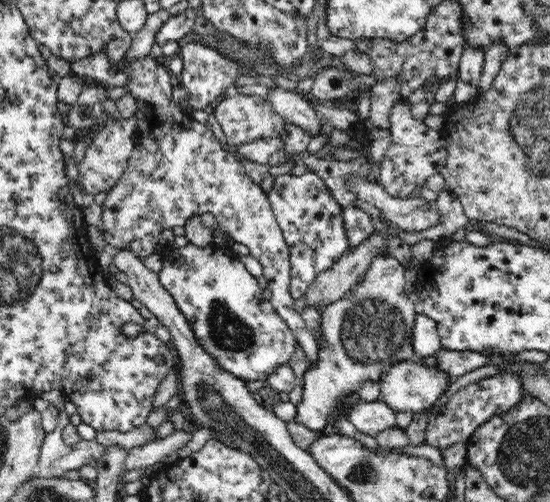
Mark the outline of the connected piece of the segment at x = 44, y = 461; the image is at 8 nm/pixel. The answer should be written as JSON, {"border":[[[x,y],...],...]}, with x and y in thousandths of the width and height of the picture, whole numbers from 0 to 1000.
{"border":[[[84,779],[75,793],[87,797],[105,819],[109,833],[105,851],[82,869],[73,894],[71,922],[73,952],[93,954],[118,948],[124,938],[142,936],[162,926],[167,916],[180,916],[191,890],[173,876],[151,876],[131,888],[120,888],[113,873],[113,855],[127,843],[127,829],[118,821],[118,801],[111,779]]]}

